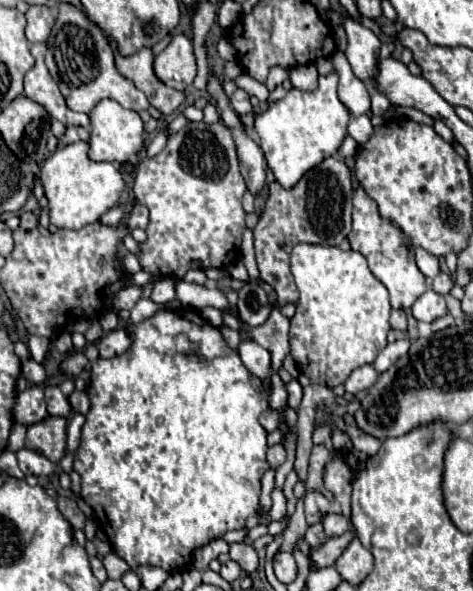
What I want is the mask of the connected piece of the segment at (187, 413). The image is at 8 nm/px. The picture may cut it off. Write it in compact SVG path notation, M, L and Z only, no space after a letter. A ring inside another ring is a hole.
M176 308L176 310L162 310L154 314L152 318L132 324L130 336L132 346L114 358L96 358L90 362L90 384L86 394L90 396L90 412L86 414L84 422L84 456L82 456L82 438L80 446L76 450L74 470L82 478L82 498L84 502L94 510L96 522L100 528L104 528L108 542L112 544L112 550L128 562L130 568L136 568L138 564L152 564L158 568L164 568L168 572L186 570L192 562L192 550L208 544L210 540L222 536L228 530L240 530L246 524L248 516L254 516L258 510L260 500L260 478L270 468L266 462L266 430L260 426L258 416L268 408L268 400L264 394L262 382L252 376L246 366L240 362L240 356L236 350L232 350L218 328L208 324L198 316L198 310L192 308ZM174 348L200 348L196 354L180 354L174 352Z

